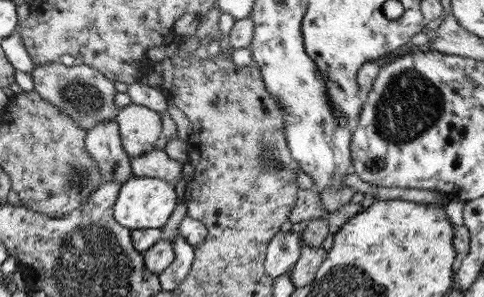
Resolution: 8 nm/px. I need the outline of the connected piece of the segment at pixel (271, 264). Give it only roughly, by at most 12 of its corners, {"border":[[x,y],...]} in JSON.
{"border":[[296,232],[274,234],[264,252],[264,274],[274,279],[298,261]]}

